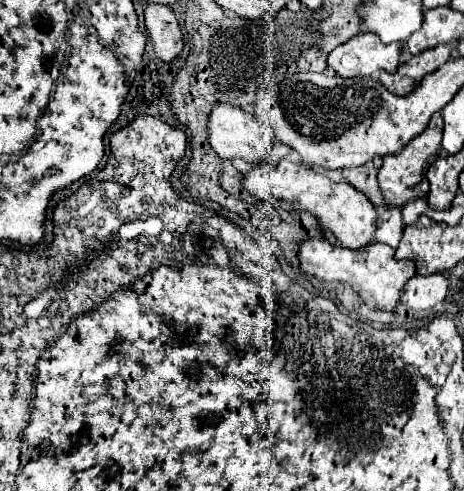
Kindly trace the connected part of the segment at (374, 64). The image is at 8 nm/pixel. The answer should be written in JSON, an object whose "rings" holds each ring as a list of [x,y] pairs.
{"rings":[[[365,32],[329,52],[327,64],[341,78],[365,78],[377,70],[395,72],[399,56],[401,44],[383,44],[375,34]]]}

